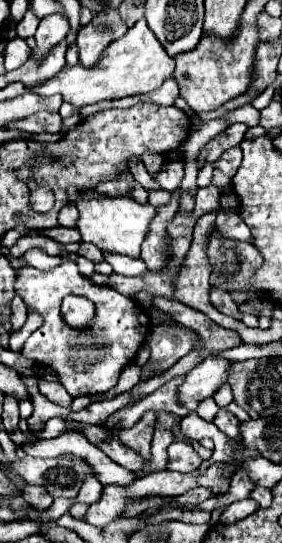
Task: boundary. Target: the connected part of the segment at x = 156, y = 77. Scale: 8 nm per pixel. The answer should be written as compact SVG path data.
M138 20L120 40L114 40L106 52L104 58L94 68L84 68L80 64L76 66L64 66L64 70L54 76L52 80L44 82L40 88L36 86L36 94L52 96L62 94L64 102L70 102L74 106L86 106L100 100L116 100L132 94L144 94L152 92L162 86L166 78L170 78L174 72L174 58L164 52L164 46L160 40L156 40L154 32L148 28L146 20Z

